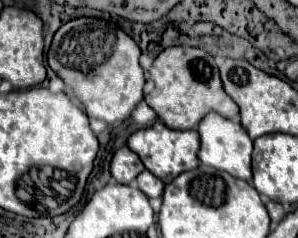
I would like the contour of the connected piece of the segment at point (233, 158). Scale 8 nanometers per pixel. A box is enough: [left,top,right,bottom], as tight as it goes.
[198,113,252,179]

